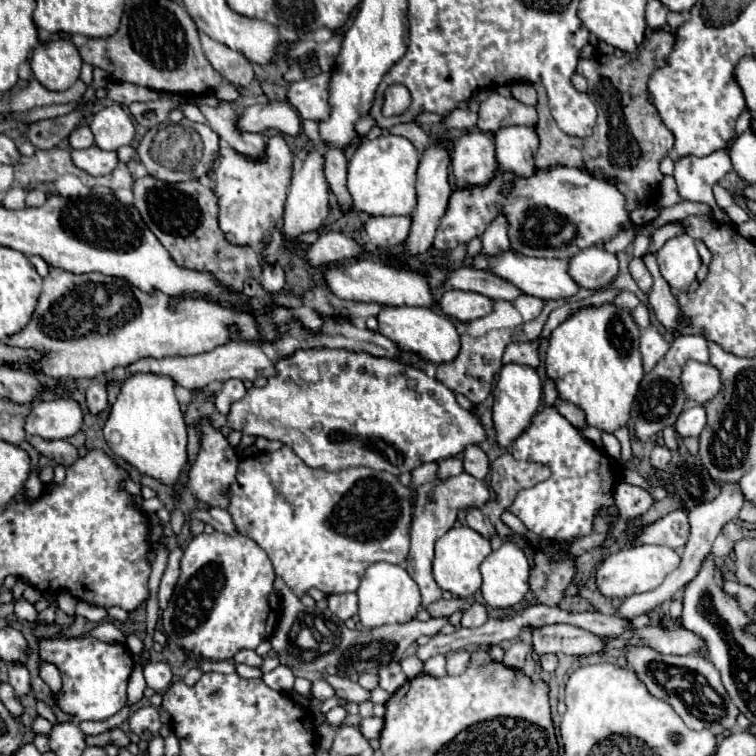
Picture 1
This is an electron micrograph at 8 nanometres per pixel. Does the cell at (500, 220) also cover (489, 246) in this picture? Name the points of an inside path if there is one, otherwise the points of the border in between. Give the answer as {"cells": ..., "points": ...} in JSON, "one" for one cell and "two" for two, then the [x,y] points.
{"cells":"one","points":[[493,233]]}

